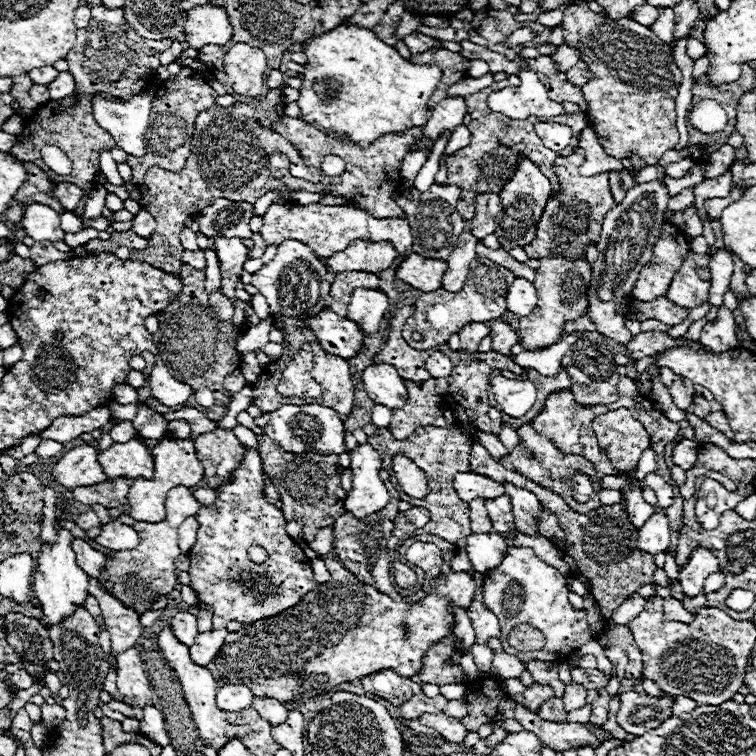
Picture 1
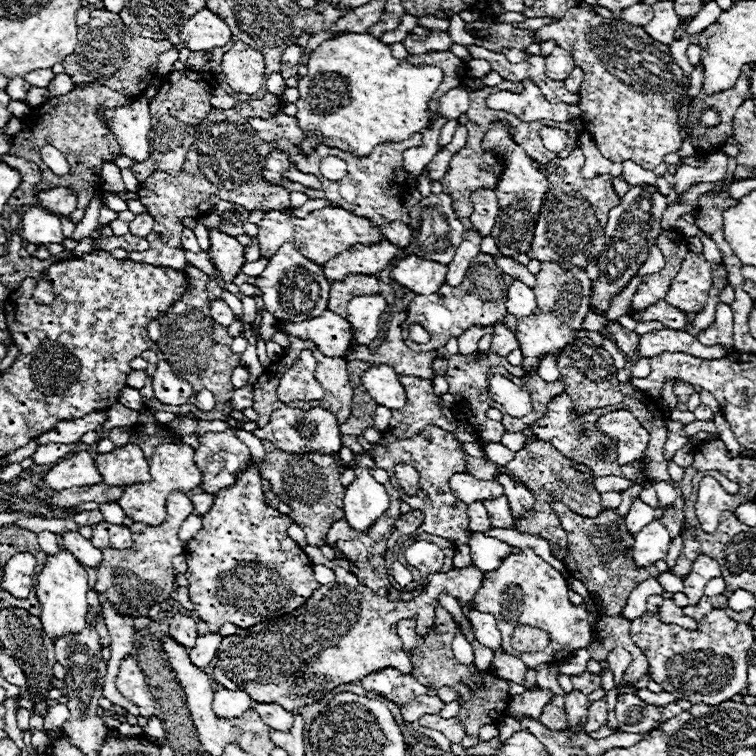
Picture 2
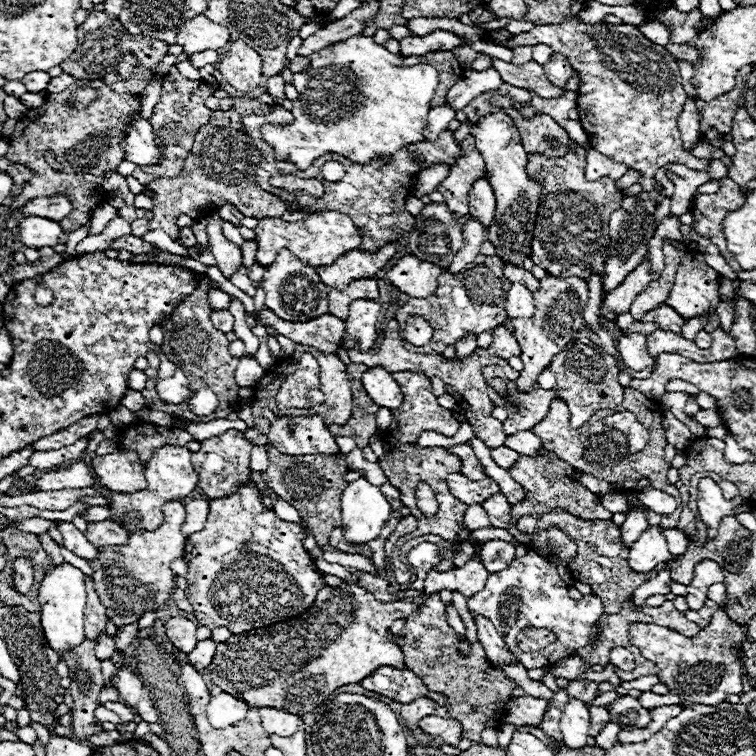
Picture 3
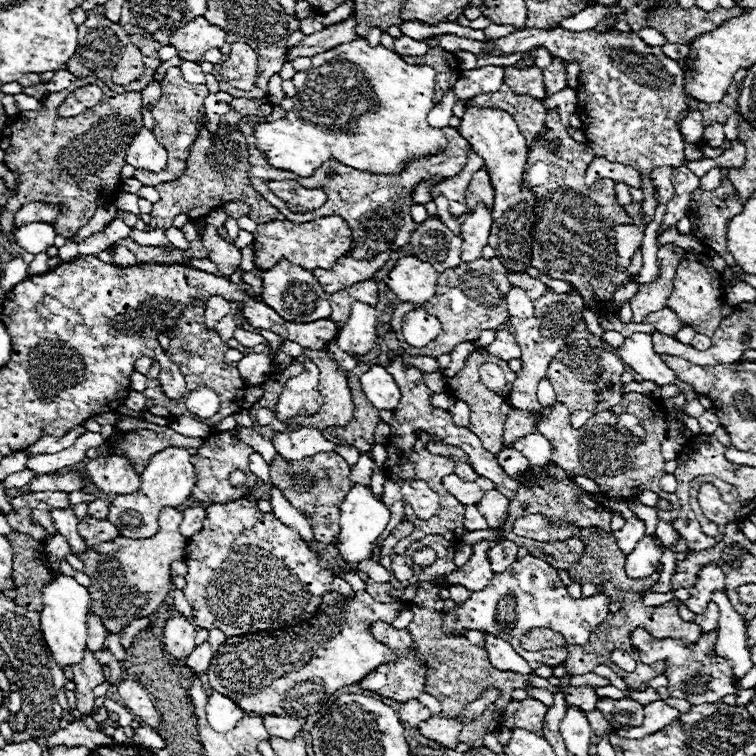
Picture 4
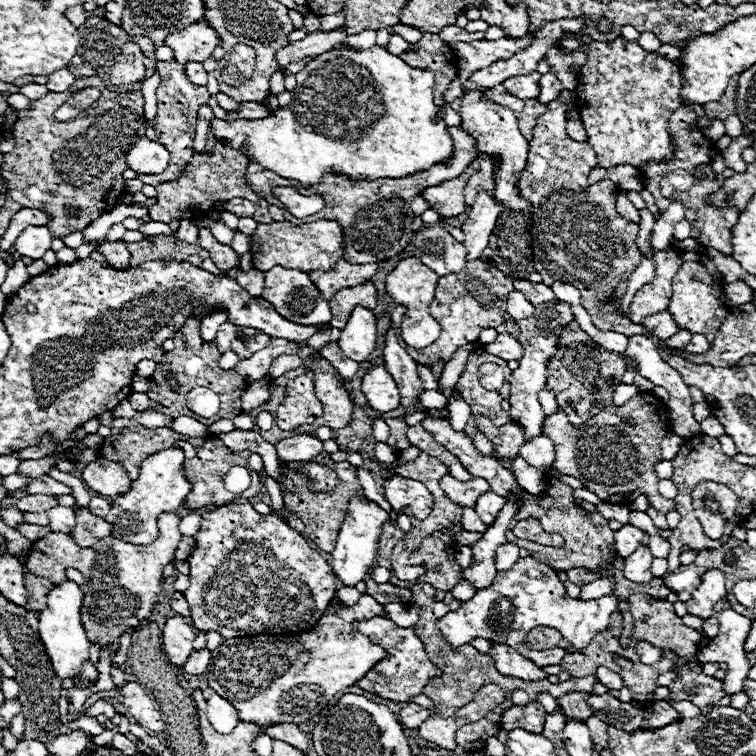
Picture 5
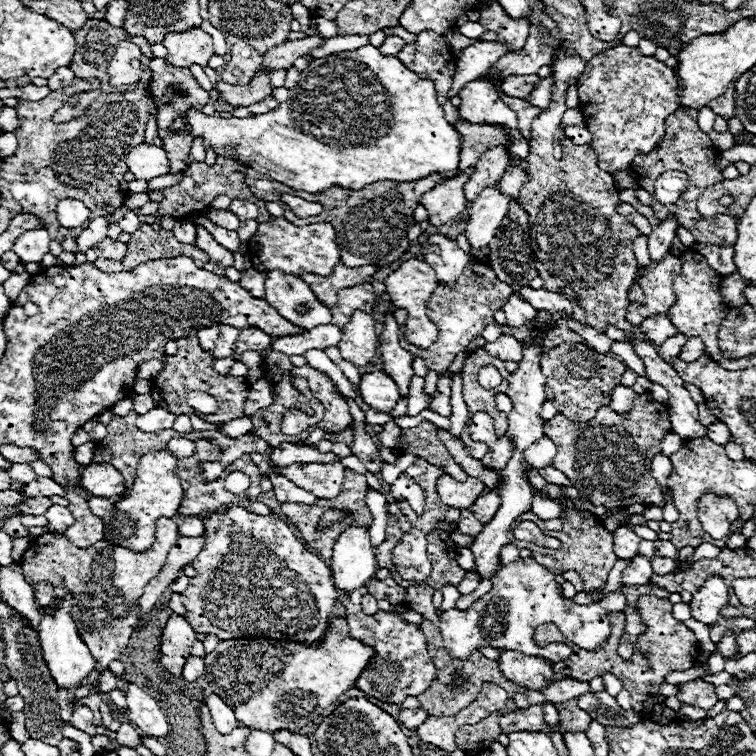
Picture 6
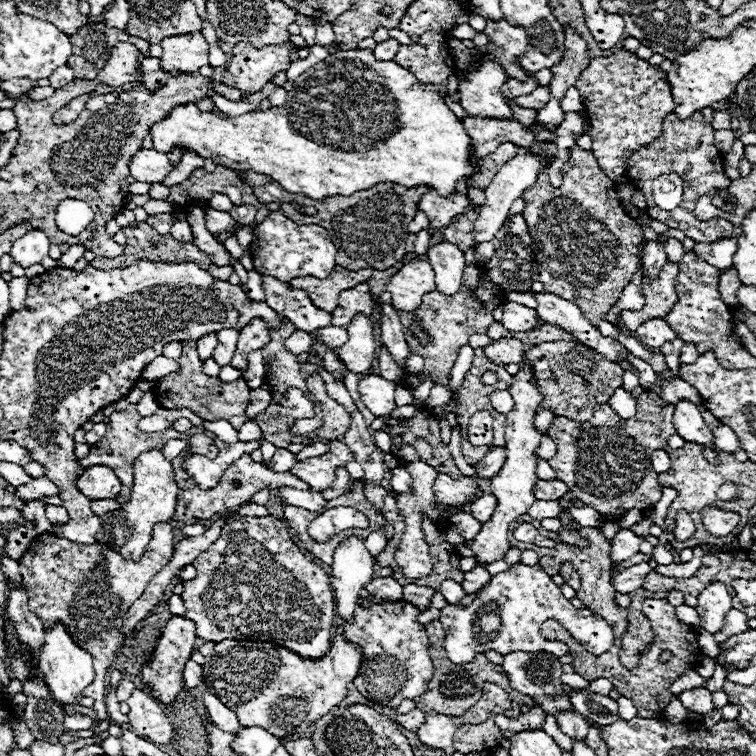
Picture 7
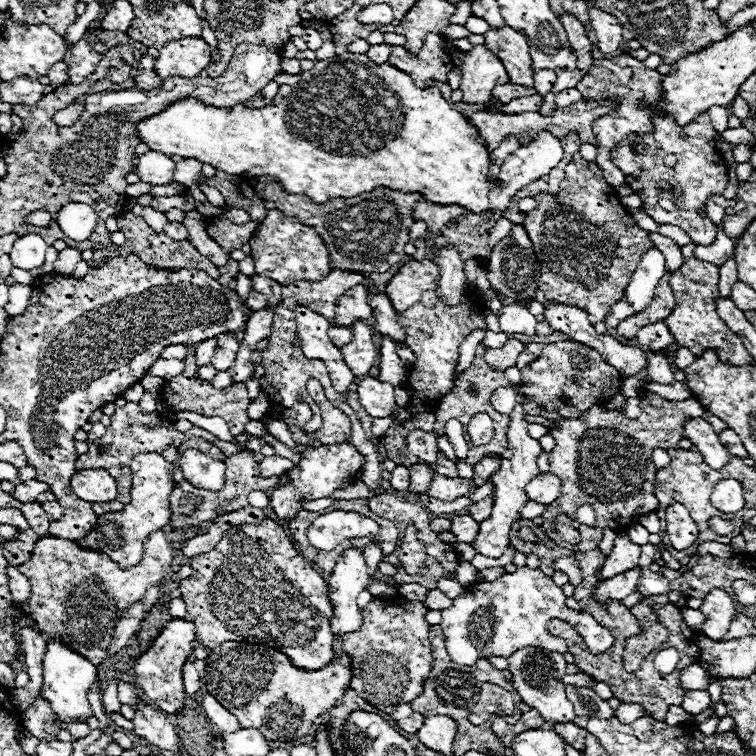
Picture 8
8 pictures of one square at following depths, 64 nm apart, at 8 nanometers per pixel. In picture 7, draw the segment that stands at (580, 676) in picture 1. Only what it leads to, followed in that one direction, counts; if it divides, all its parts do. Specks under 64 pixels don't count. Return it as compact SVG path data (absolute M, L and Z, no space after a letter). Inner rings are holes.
M560 712L558 716L556 716L556 720L558 720L558 726L560 726L560 730L564 732L564 734L568 734L570 738L574 738L574 740L584 740L584 736L586 736L586 732L588 732L588 724L586 724L586 720L584 720L584 716L580 716L580 714L576 714L576 712Z

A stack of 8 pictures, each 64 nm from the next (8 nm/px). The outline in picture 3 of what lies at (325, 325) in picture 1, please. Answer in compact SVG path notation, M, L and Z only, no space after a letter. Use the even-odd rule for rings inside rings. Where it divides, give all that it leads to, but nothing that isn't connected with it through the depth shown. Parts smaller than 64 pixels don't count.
M262 308L254 314L254 318L260 320L264 326L274 328L276 334L288 336L296 344L312 346L326 354L336 354L344 334L344 322L332 314L314 318L310 322L286 322L268 308Z

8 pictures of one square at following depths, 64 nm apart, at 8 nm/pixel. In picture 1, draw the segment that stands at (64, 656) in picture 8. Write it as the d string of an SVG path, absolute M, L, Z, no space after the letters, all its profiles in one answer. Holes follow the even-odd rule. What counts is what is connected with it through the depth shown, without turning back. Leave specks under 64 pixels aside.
M60 530L56 544L52 548L46 548L46 546L42 548L42 554L38 558L38 566L34 572L34 592L42 604L42 610L44 610L42 624L46 628L60 624L64 618L72 616L76 606L84 606L88 596L88 574L82 572L82 568L76 564L76 556L74 556L74 550L70 548L70 540L72 540L72 534L68 530Z

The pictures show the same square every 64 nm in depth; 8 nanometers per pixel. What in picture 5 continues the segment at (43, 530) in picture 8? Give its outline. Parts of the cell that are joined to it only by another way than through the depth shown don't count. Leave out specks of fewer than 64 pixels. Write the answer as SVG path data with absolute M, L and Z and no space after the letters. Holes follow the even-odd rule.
M24 496L16 502L16 508L20 512L46 512L56 504L54 496Z

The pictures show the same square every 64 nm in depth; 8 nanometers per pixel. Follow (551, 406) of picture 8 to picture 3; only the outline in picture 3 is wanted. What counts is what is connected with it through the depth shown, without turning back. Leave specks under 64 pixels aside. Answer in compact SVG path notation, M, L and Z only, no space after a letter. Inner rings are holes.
M572 340L562 352L558 352L558 356L554 356L554 360L550 362L550 370L556 376L556 396L566 400L572 412L570 418L572 428L580 428L598 410L622 404L622 386L618 384L618 374L620 374L618 362L602 348Z

